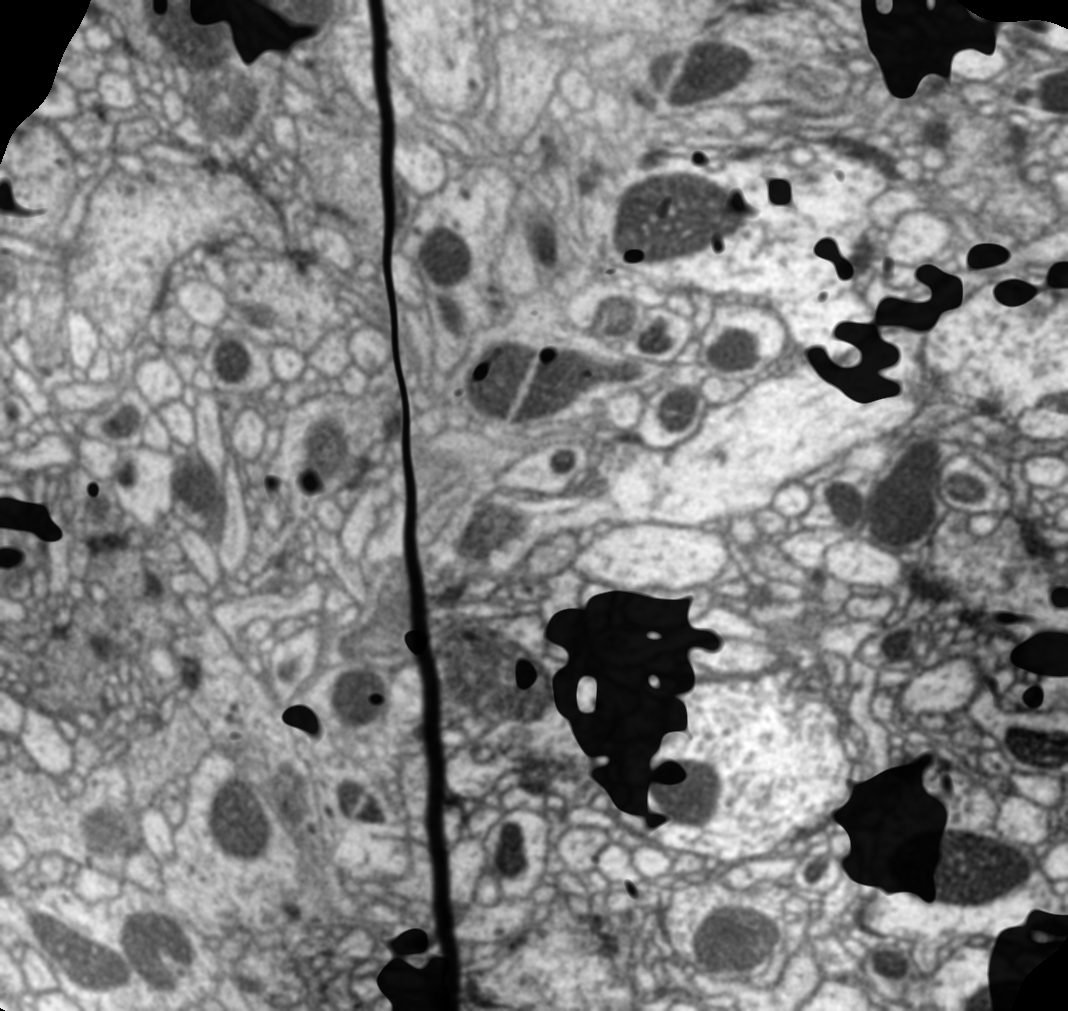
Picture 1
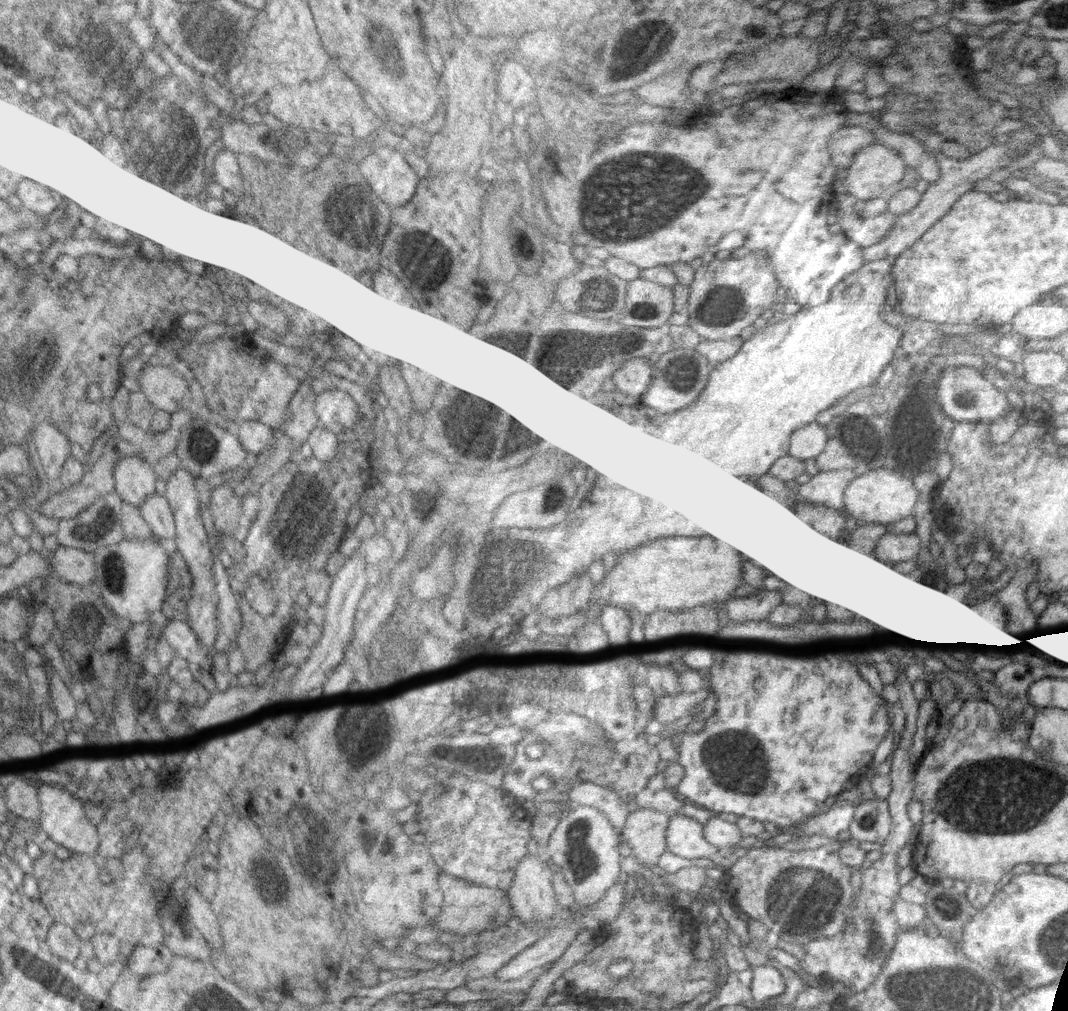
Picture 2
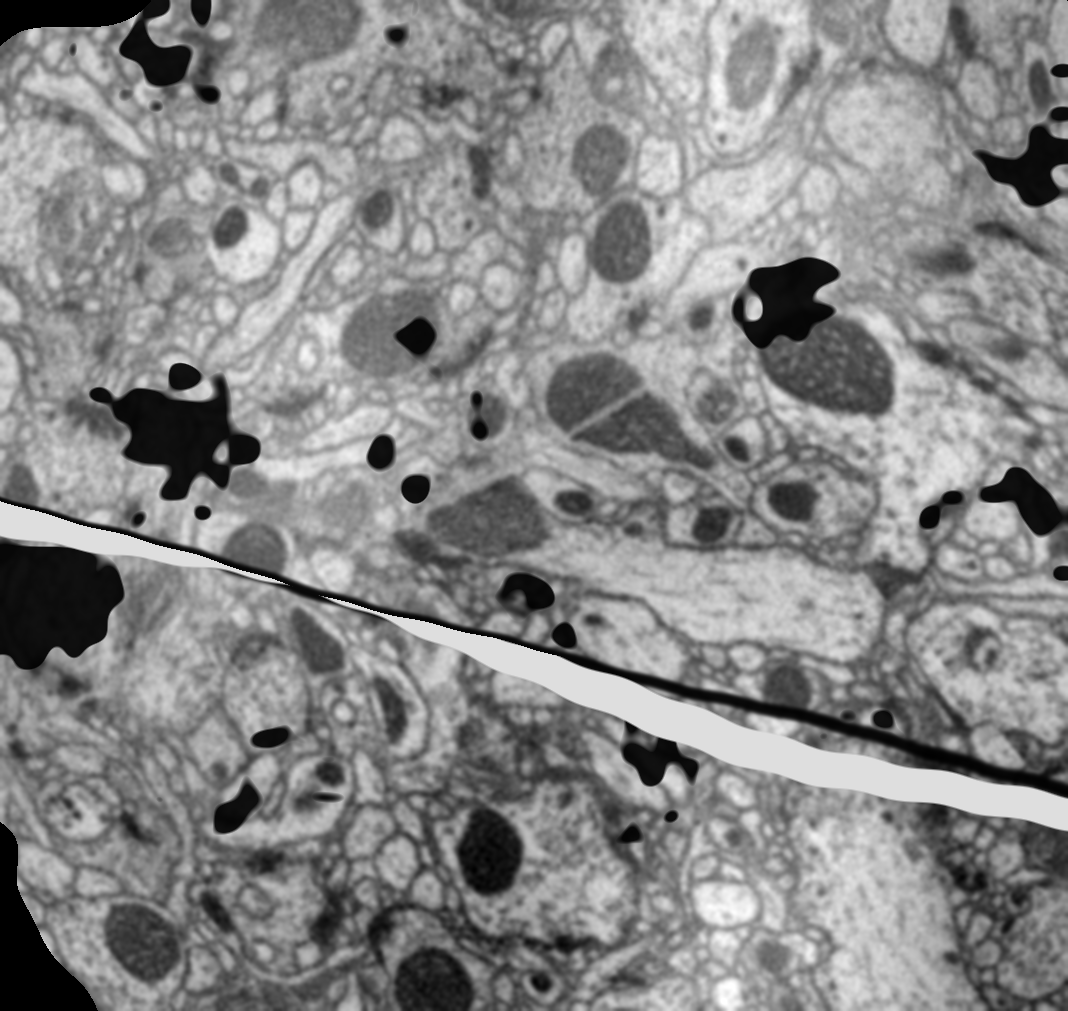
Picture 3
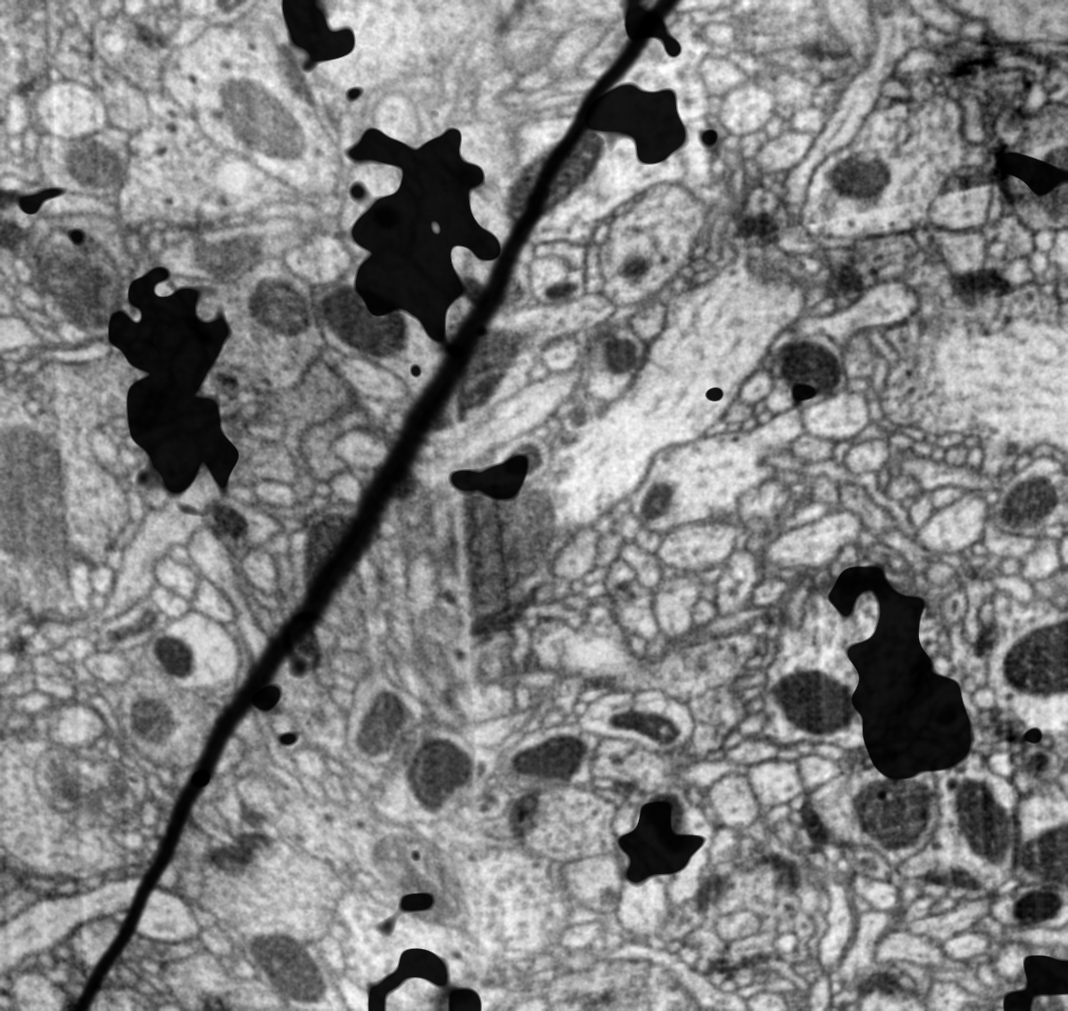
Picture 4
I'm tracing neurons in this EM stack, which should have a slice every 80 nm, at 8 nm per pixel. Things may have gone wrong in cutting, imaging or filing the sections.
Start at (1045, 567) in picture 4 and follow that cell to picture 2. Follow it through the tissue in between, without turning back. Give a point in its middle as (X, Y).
(1016, 680)

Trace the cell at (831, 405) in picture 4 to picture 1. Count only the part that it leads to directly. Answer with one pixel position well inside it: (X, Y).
(857, 562)

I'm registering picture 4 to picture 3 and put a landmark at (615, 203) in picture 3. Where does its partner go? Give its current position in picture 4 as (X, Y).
(330, 309)

